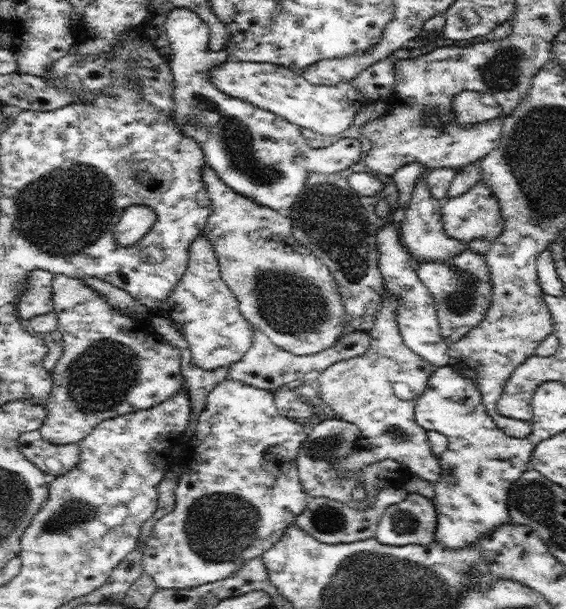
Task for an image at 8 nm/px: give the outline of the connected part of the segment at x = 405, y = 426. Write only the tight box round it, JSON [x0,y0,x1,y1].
[315,291,441,483]

